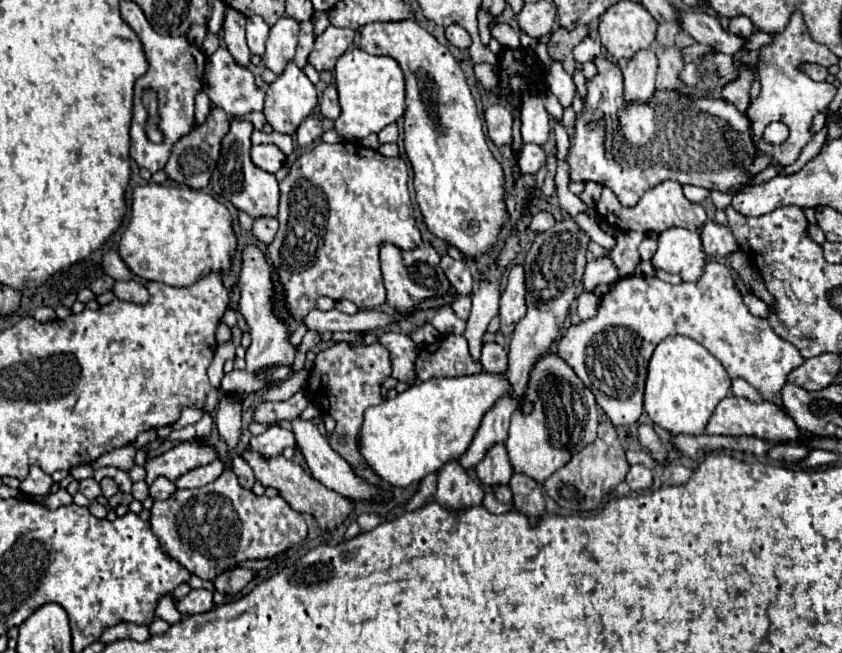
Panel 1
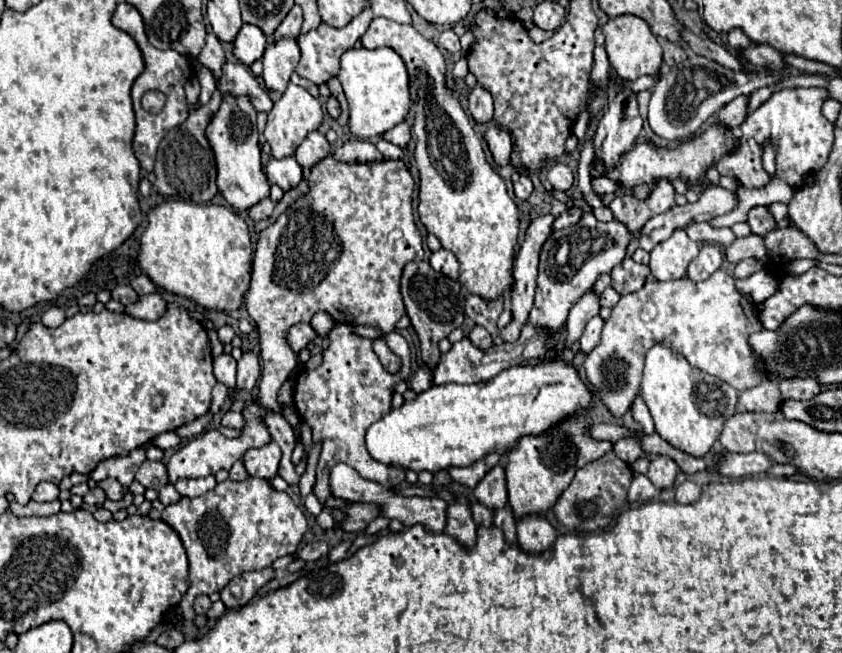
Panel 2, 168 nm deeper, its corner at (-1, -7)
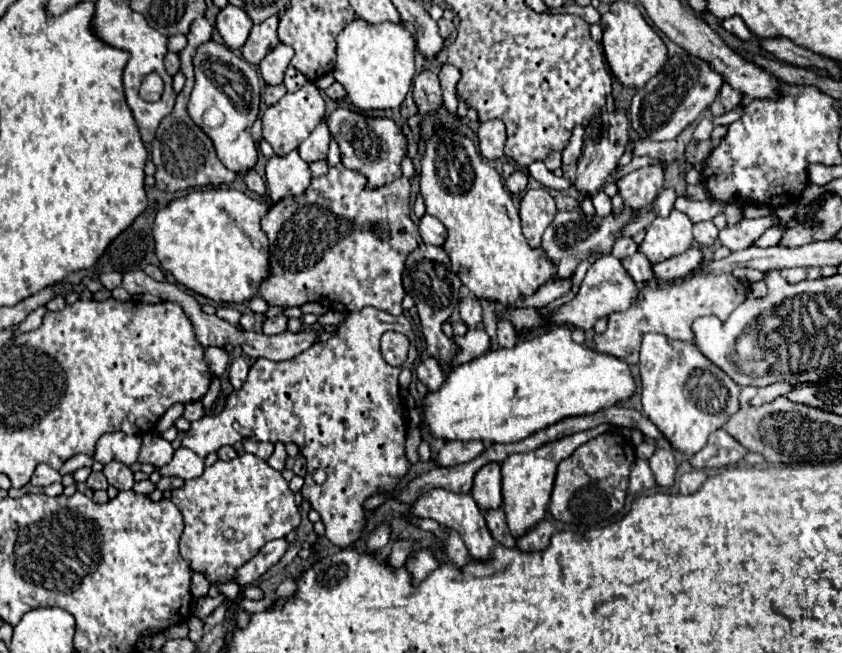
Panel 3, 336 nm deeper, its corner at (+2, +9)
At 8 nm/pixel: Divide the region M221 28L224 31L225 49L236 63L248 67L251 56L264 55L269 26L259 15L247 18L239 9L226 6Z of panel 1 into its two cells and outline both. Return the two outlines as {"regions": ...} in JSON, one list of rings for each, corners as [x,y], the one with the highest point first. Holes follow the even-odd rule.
{"regions":[[[[226,6],[222,31],[224,31],[225,49],[231,53],[236,63],[243,67],[251,64],[251,54],[246,43],[245,26],[247,17],[239,9]]],[[[254,15],[247,18],[245,37],[251,56],[262,56],[265,52],[269,26],[262,17]]]]}

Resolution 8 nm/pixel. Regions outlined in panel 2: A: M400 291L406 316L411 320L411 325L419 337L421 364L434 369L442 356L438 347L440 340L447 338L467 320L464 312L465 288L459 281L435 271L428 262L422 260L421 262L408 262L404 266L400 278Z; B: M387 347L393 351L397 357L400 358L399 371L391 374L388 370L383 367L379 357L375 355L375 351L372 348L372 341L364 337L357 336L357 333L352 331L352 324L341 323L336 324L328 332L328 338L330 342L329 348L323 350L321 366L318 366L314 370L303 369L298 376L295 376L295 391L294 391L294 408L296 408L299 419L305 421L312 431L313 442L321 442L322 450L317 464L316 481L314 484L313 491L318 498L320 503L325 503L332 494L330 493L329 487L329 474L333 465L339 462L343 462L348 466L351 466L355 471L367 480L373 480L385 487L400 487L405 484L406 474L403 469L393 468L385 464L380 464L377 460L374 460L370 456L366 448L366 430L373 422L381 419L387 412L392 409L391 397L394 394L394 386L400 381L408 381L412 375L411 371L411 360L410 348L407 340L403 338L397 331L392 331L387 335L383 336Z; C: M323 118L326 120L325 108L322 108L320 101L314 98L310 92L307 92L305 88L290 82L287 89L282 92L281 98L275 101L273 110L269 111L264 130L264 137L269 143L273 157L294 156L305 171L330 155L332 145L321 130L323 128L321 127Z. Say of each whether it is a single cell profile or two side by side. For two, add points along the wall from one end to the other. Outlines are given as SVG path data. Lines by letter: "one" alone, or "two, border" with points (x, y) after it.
A: one
B: one
C: two, border (320, 130), (314, 129), (311, 131), (296, 146), (294, 155)

